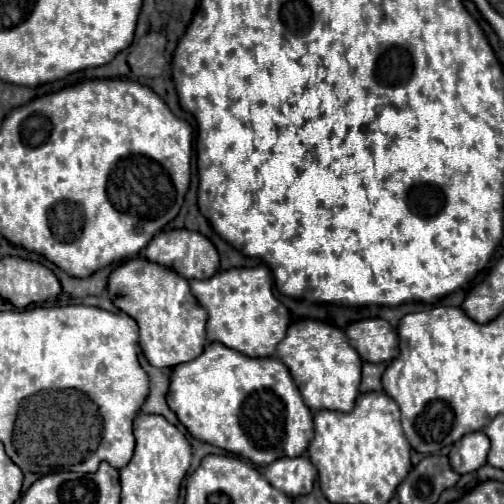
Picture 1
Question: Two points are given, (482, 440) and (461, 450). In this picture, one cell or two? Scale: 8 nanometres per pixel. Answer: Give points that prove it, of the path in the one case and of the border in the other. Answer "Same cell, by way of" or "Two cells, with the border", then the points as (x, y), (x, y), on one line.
Same cell, by way of (470, 440)

